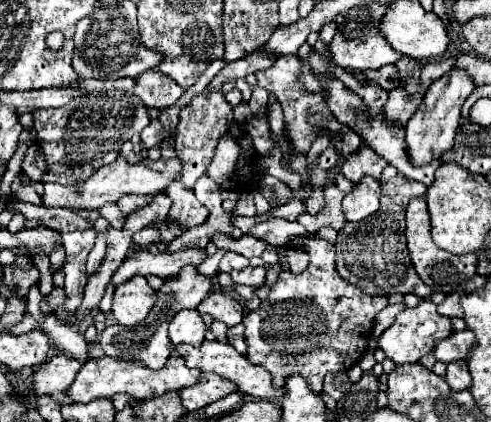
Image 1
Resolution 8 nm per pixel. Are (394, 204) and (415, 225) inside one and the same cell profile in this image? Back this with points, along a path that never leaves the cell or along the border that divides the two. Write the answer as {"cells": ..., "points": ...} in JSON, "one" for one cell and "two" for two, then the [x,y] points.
{"cells":"two","points":[[425,197],[414,198],[408,204],[406,208],[405,233],[414,268],[418,276],[433,291]]}

